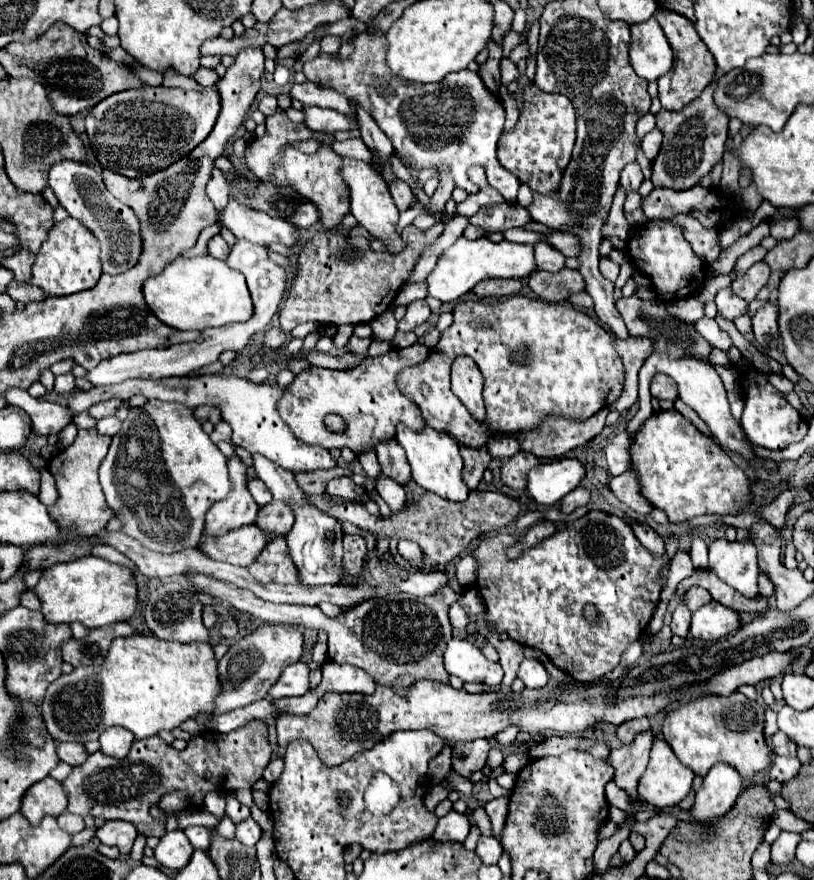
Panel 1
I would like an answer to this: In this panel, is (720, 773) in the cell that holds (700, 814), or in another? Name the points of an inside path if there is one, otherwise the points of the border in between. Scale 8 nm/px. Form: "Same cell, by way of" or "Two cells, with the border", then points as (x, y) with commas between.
Same cell, by way of (710, 804)

